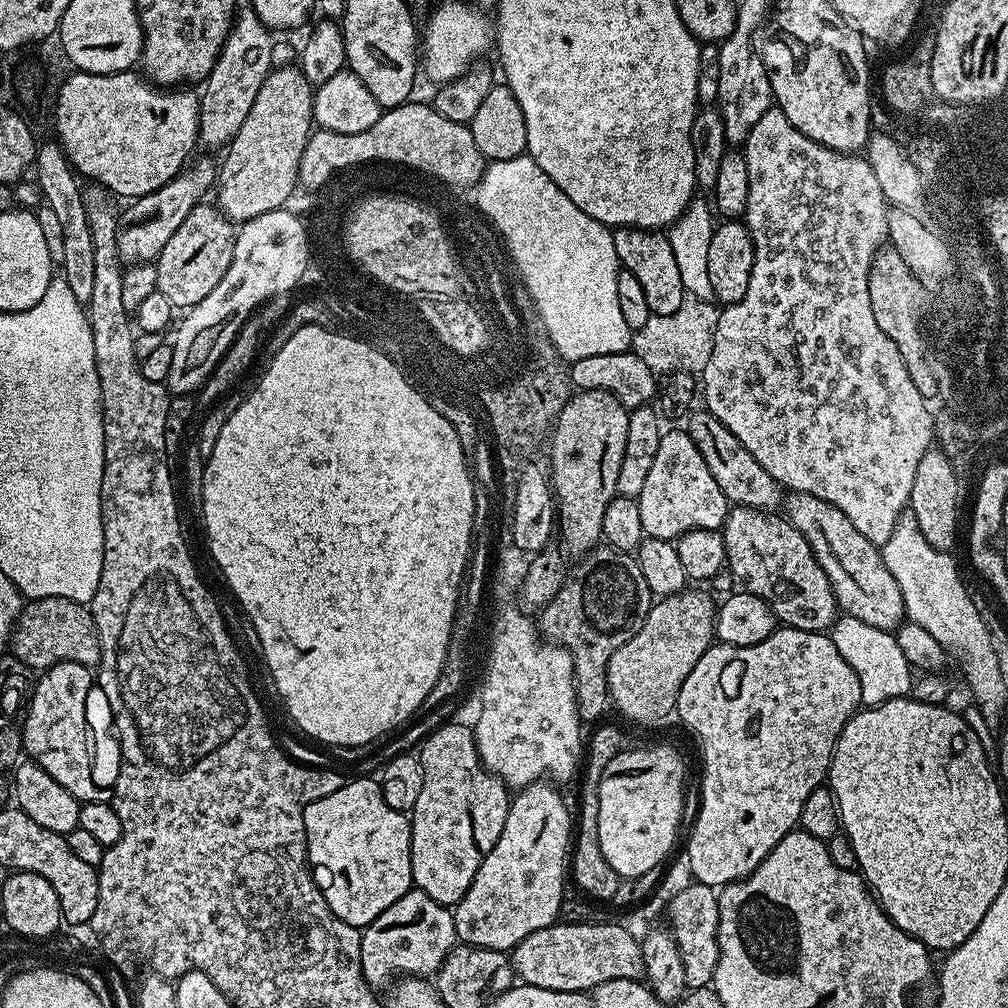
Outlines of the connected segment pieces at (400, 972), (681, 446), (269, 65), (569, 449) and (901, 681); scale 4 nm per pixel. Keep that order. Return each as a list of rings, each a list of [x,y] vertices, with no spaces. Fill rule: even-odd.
[[[410,890],[402,894],[394,906],[386,906],[386,910],[382,910],[382,914],[378,914],[378,918],[374,918],[374,922],[366,925],[360,933],[364,981],[373,989],[380,990],[397,978],[431,977],[457,943],[452,913],[449,905],[434,902],[430,894],[419,890]]]
[[[665,431],[658,442],[658,454],[654,454],[654,462],[650,466],[646,483],[642,486],[636,500],[638,510],[642,514],[642,530],[645,537],[653,536],[659,540],[675,542],[683,532],[690,530],[720,530],[723,529],[728,517],[729,502],[726,494],[722,494],[722,486],[710,474],[710,466],[706,466],[706,458],[698,452],[698,446],[689,438],[687,431]]]
[[[251,6],[241,7],[235,13],[226,42],[210,70],[208,79],[203,81],[204,93],[201,91],[198,96],[199,143],[203,147],[205,144],[208,148],[223,149],[232,143],[238,130],[242,130],[242,122],[246,122],[246,114],[250,114],[250,106],[254,106],[254,98],[258,98],[258,90],[262,90],[262,82],[266,82],[268,73],[274,67],[272,36],[273,33],[260,21]]]
[[[606,390],[577,391],[572,395],[576,396],[565,399],[561,412],[554,416],[554,428],[556,424],[560,435],[553,436],[548,456],[552,459],[550,483],[558,513],[558,540],[569,557],[579,558],[601,543],[606,506],[618,495],[616,487],[622,454],[626,454],[629,409]]]
[[[842,614],[832,625],[830,635],[838,654],[841,654],[842,658],[850,663],[851,669],[858,674],[859,686],[862,688],[861,703],[865,707],[872,707],[909,693],[914,672],[890,630],[880,630],[862,622],[861,619]]]

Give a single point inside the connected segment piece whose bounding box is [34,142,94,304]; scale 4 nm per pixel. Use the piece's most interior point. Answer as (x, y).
(55, 176)

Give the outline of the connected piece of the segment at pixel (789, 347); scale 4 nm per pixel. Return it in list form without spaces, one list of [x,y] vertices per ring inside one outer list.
[[[773,107],[766,110],[766,114],[762,114],[762,118],[758,118],[757,124],[750,130],[748,139],[742,145],[742,151],[746,158],[746,170],[750,172],[750,192],[748,194],[748,205],[744,211],[742,220],[748,225],[748,232],[752,236],[752,245],[754,246],[754,266],[750,270],[750,286],[746,286],[746,294],[742,294],[742,298],[737,304],[727,305],[720,312],[718,318],[717,329],[714,333],[714,346],[711,351],[710,360],[706,364],[706,368],[702,375],[702,398],[704,394],[703,407],[711,412],[714,418],[718,418],[718,422],[722,422],[722,426],[726,426],[726,430],[730,430],[730,434],[734,434],[734,438],[738,438],[738,442],[742,442],[742,446],[746,446],[746,450],[750,450],[750,454],[754,454],[754,458],[758,458],[758,466],[762,466],[762,470],[766,470],[766,474],[770,474],[781,486],[792,492],[805,492],[814,498],[822,498],[831,506],[836,506],[838,510],[842,510],[850,521],[854,524],[855,529],[868,538],[870,542],[880,546],[880,492],[882,492],[882,468],[884,468],[884,460],[888,460],[888,438],[896,438],[898,430],[896,430],[896,420],[898,420],[898,394],[900,394],[900,359],[898,359],[898,346],[894,346],[894,342],[890,342],[890,338],[886,338],[886,330],[878,327],[878,321],[874,319],[874,310],[870,308],[870,266],[872,259],[876,256],[876,252],[888,240],[888,213],[890,205],[882,194],[882,186],[878,186],[878,178],[874,174],[874,170],[870,170],[870,162],[863,155],[849,154],[839,152],[838,150],[830,150],[826,146],[822,146],[818,142],[814,142],[814,138],[806,138],[806,134],[802,134],[802,130],[798,130],[794,126],[790,126],[790,118],[786,118],[786,114],[782,114],[782,110]]]

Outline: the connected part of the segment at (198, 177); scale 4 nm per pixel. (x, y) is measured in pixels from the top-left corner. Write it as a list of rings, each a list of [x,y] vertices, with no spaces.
[[[215,159],[213,161],[200,160],[193,168],[185,167],[173,180],[166,182],[166,186],[145,196],[135,197],[129,203],[132,205],[125,210],[124,216],[122,212],[123,223],[125,220],[128,225],[125,228],[123,225],[116,234],[116,245],[121,261],[128,266],[155,261],[166,246],[166,242],[170,242],[174,230],[178,230],[178,226],[182,226],[182,222],[186,222],[186,214],[190,214],[190,210],[194,210],[197,204],[201,203],[203,196],[200,195],[208,187],[211,189],[217,180],[217,161]]]

